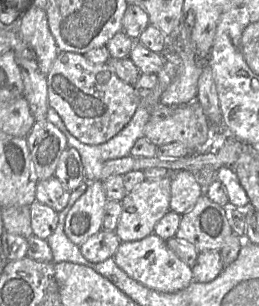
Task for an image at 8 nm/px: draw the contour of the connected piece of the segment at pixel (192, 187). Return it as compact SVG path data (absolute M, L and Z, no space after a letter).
M186 170L171 174L171 194L169 208L180 215L190 210L205 192L205 186L198 177Z

